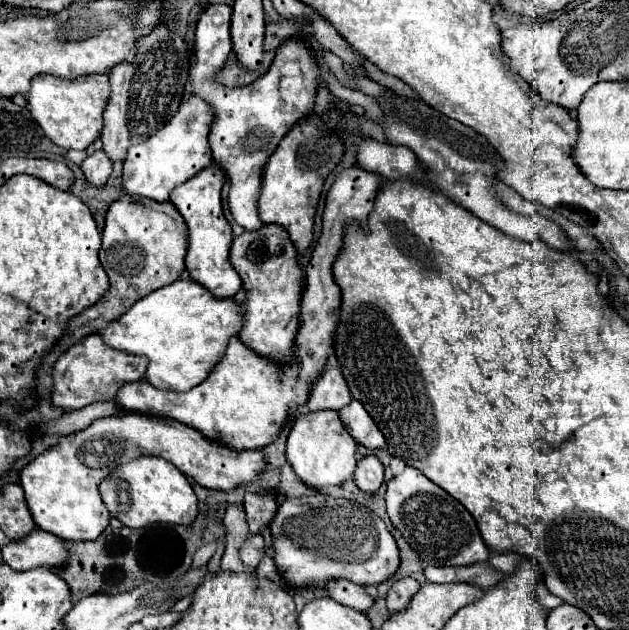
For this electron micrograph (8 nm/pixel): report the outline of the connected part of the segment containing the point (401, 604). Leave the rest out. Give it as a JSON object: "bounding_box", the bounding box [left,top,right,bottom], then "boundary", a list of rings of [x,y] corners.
{"bounding_box":[386,577,420,613],"boundary":[[[404,577],[404,579],[398,579],[390,591],[388,591],[388,597],[386,597],[386,605],[388,605],[388,611],[390,613],[396,613],[400,609],[404,609],[410,601],[410,597],[420,589],[418,581],[412,579],[412,577]]]}

